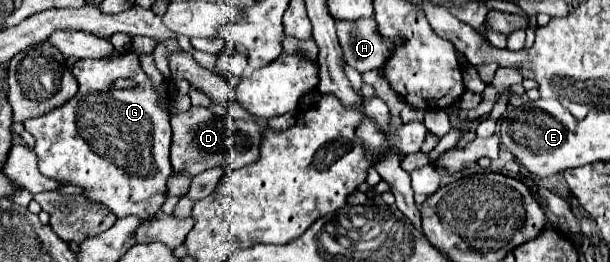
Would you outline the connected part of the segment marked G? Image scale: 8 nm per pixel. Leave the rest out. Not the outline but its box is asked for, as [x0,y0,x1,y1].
[23,51,173,219]

